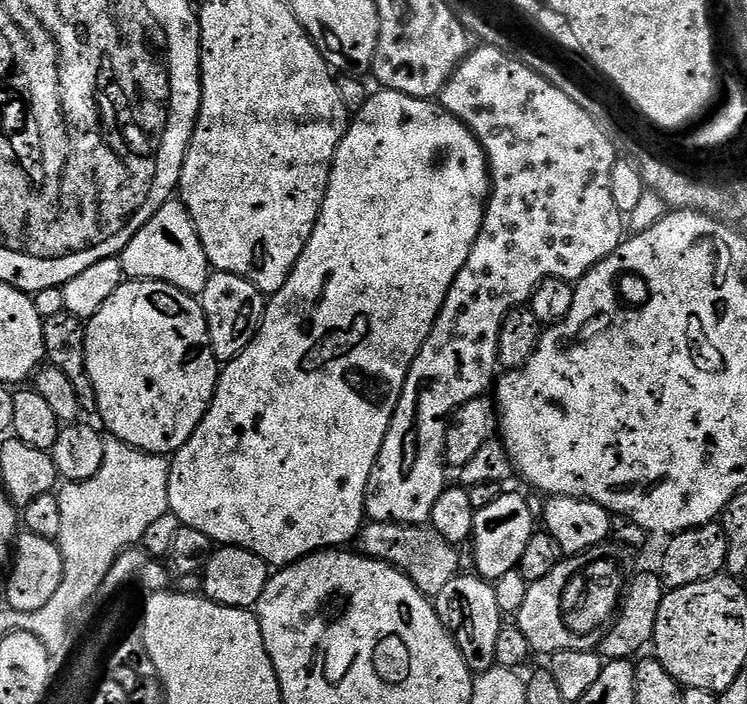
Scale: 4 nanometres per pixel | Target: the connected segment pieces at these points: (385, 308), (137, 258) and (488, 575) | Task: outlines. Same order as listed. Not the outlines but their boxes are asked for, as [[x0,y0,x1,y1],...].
[[168,90,490,570],[118,199,210,298],[470,491,538,582]]

